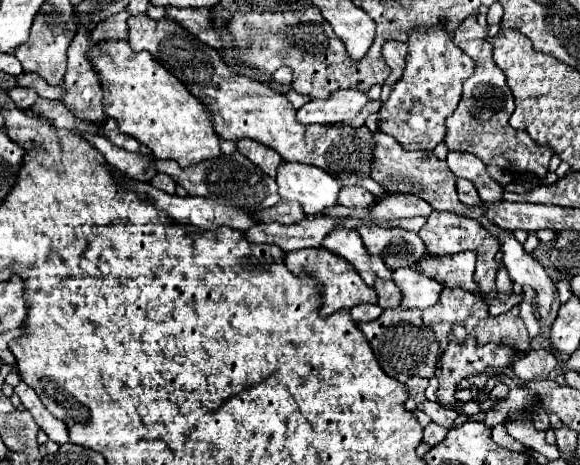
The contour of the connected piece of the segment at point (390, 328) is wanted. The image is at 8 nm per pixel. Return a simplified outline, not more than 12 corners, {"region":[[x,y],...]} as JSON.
{"region":[[421,310],[359,324],[387,376],[431,378],[439,344]]}

